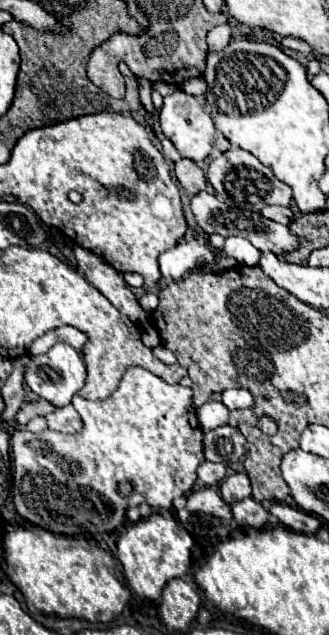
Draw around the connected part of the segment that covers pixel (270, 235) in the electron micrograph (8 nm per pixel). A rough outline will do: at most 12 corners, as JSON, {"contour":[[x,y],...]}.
{"contour":[[208,192],[192,198],[206,234],[244,236],[260,252],[294,252],[298,236]]}

